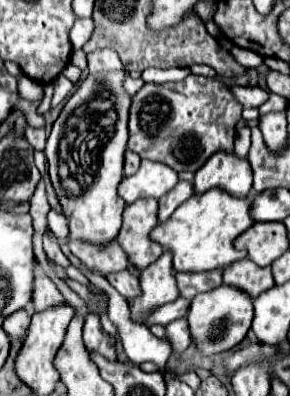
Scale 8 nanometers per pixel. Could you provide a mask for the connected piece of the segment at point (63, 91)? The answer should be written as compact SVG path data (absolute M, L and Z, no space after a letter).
M60 74L52 84L54 84L54 98L52 98L52 106L56 108L62 100L66 100L66 98L70 96L70 92L72 92L74 84L72 84L64 74Z

